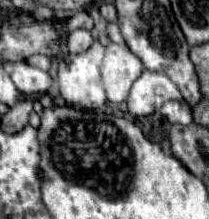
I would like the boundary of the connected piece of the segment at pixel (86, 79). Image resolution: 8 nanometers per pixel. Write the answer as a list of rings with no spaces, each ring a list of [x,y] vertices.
[[[95,41],[85,53],[69,55],[67,59],[61,61],[61,65],[59,65],[59,91],[61,91],[61,97],[65,99],[67,105],[73,105],[77,109],[97,111],[107,103],[105,89],[101,83],[101,71],[99,71],[103,51],[105,51],[103,45],[99,41]]]

